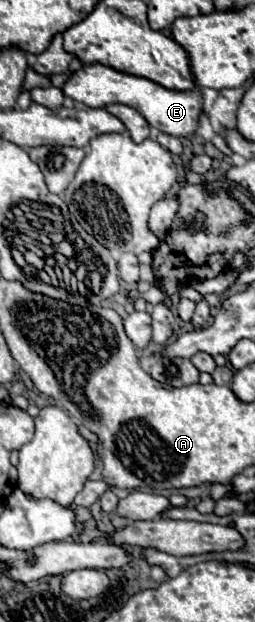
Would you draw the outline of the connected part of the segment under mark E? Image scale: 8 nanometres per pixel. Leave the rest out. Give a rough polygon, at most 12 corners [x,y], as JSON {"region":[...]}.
{"region":[[100,63],[64,83],[86,107],[140,111],[162,133],[194,133],[200,89],[170,91]]}

